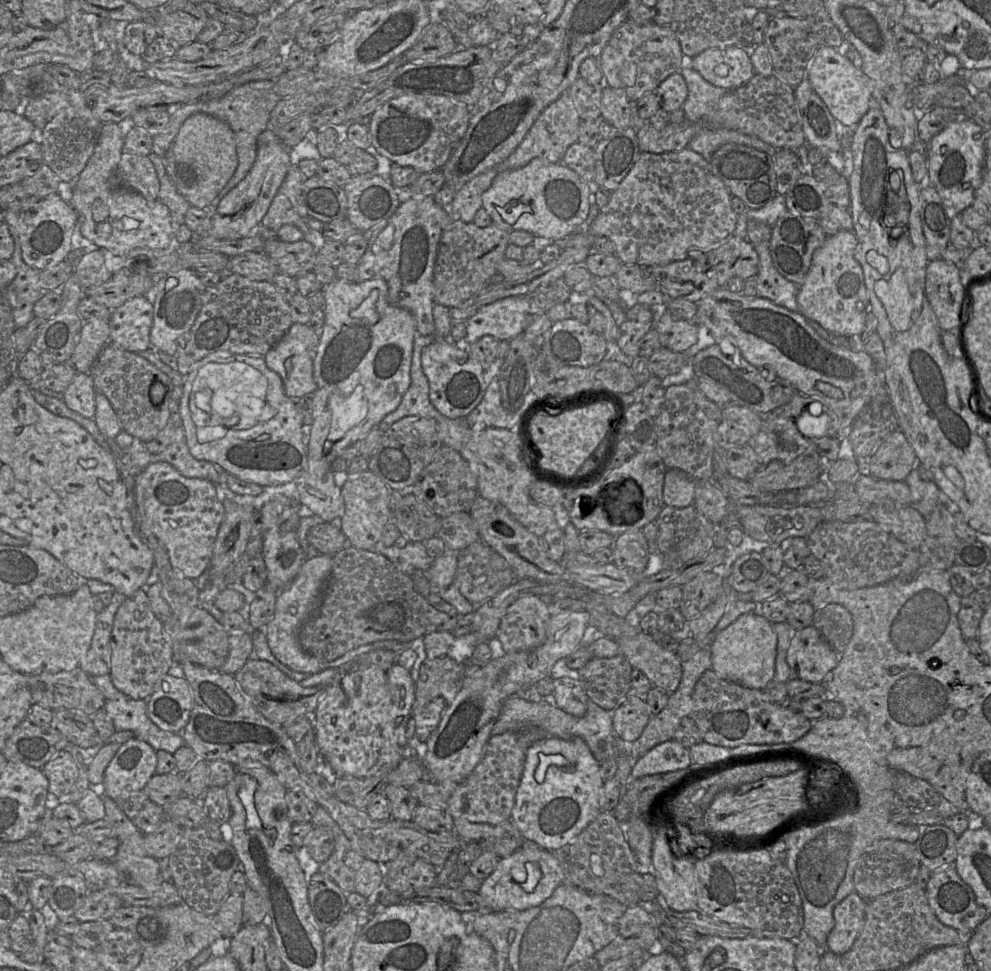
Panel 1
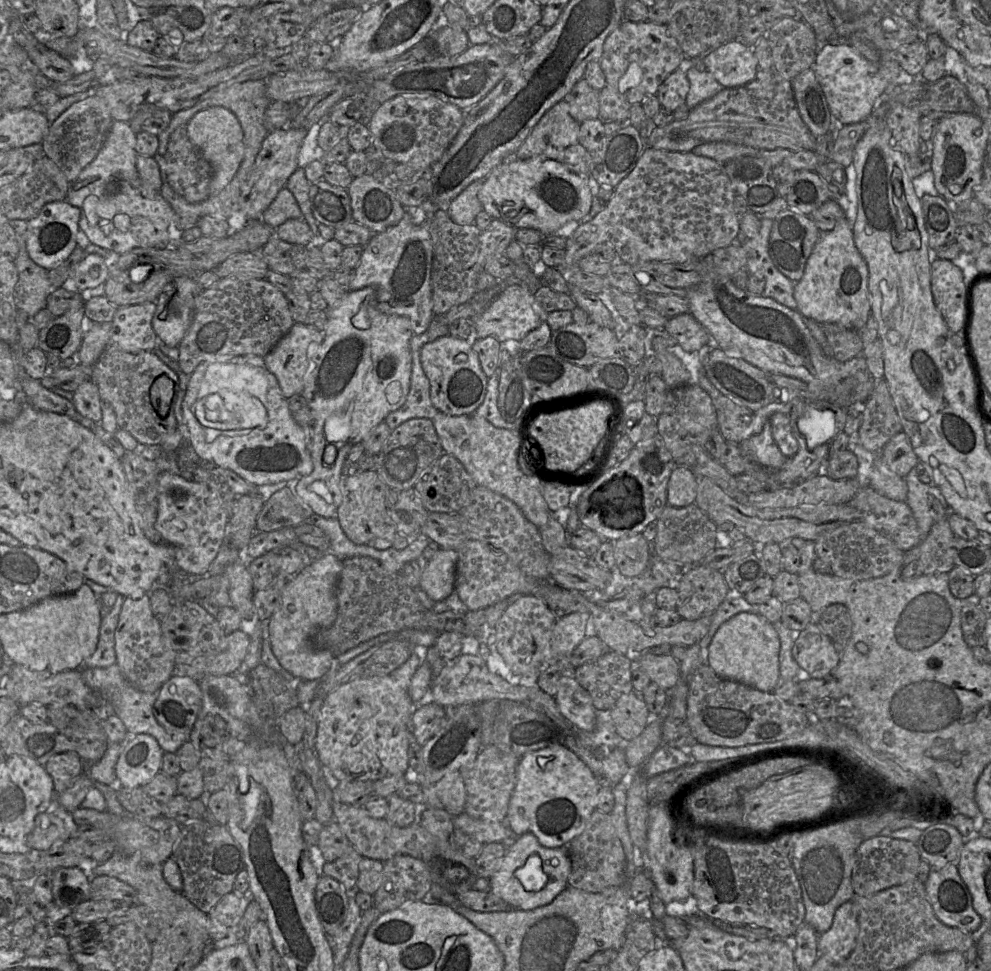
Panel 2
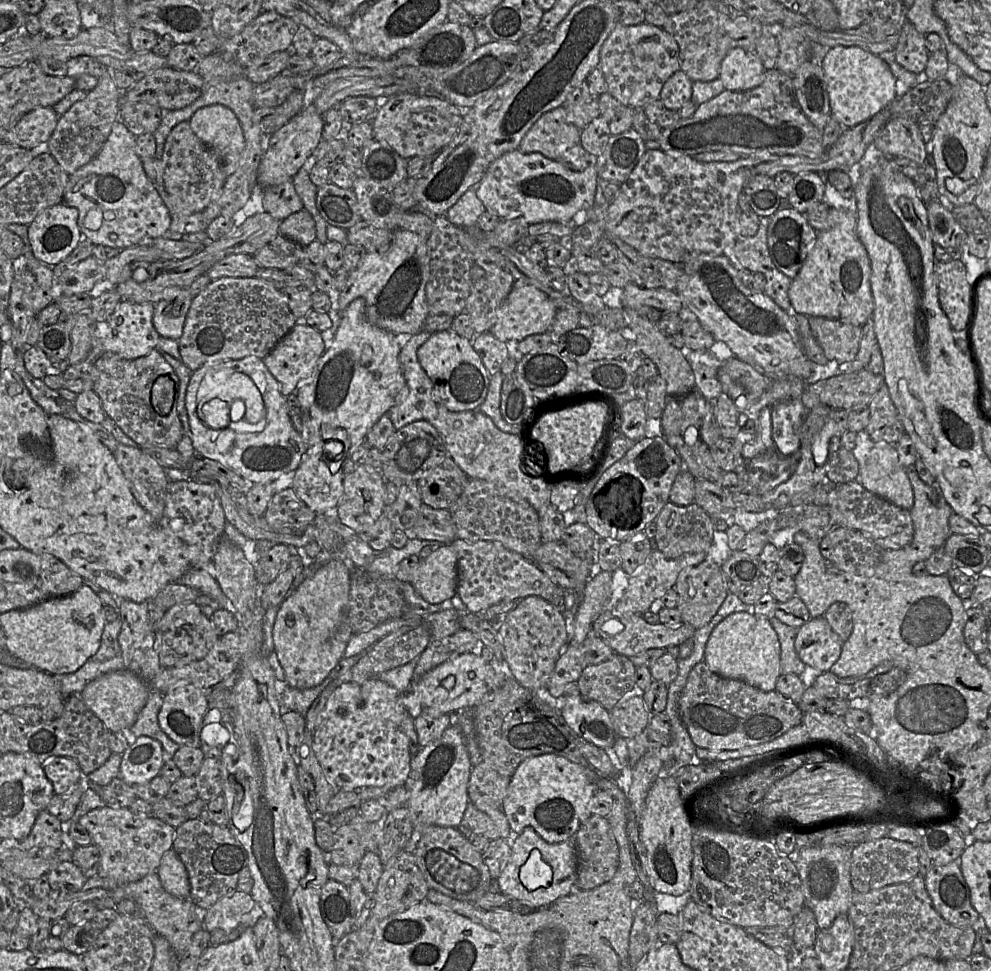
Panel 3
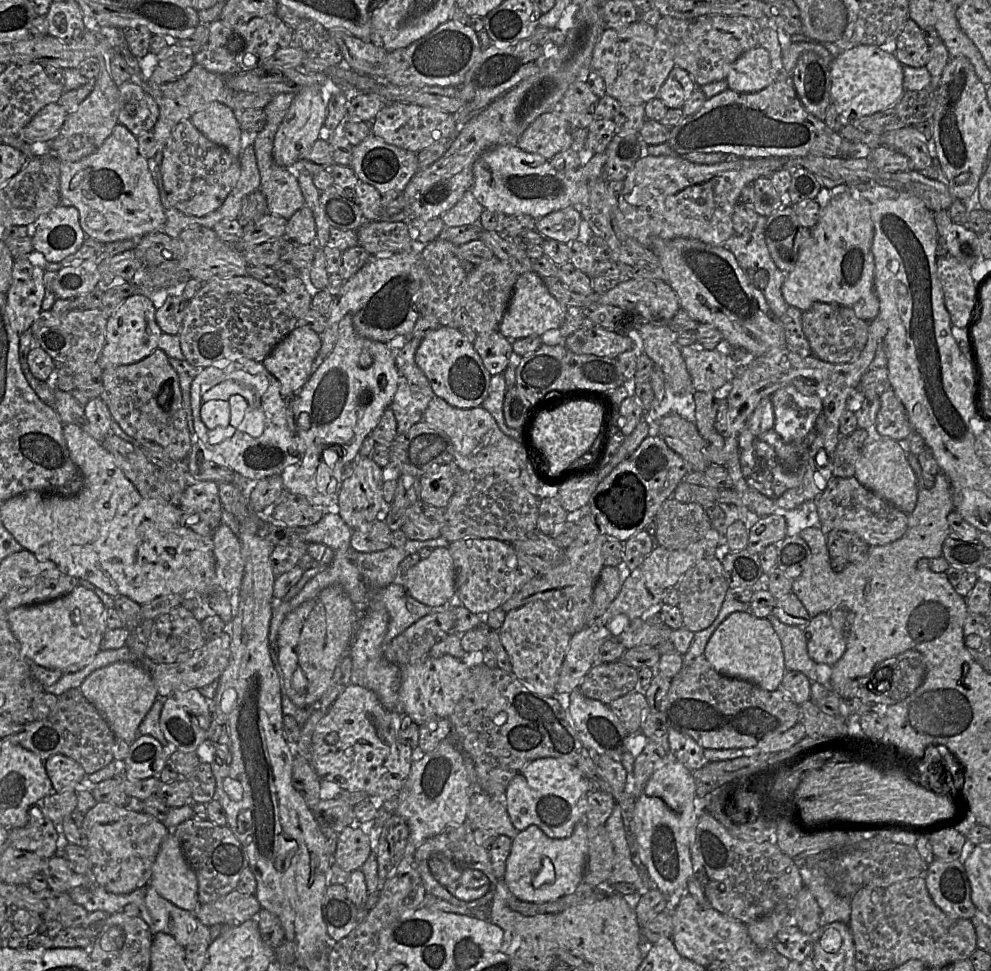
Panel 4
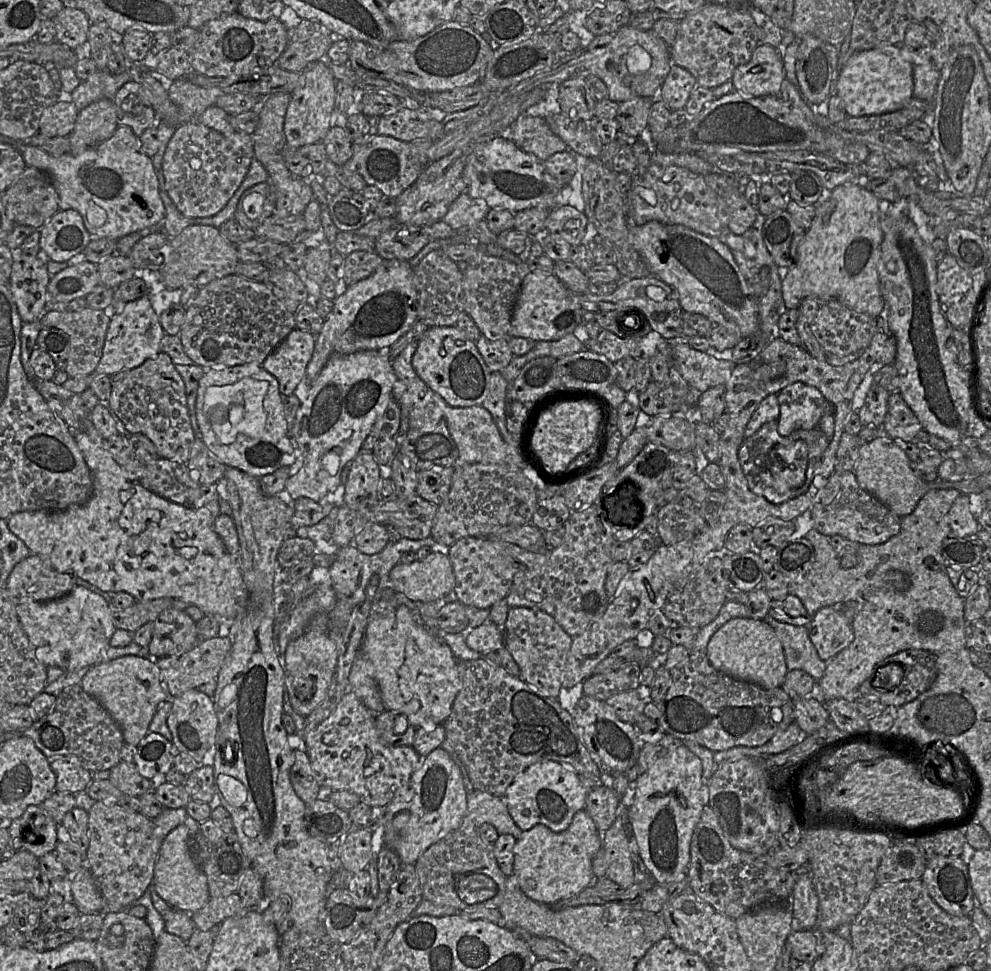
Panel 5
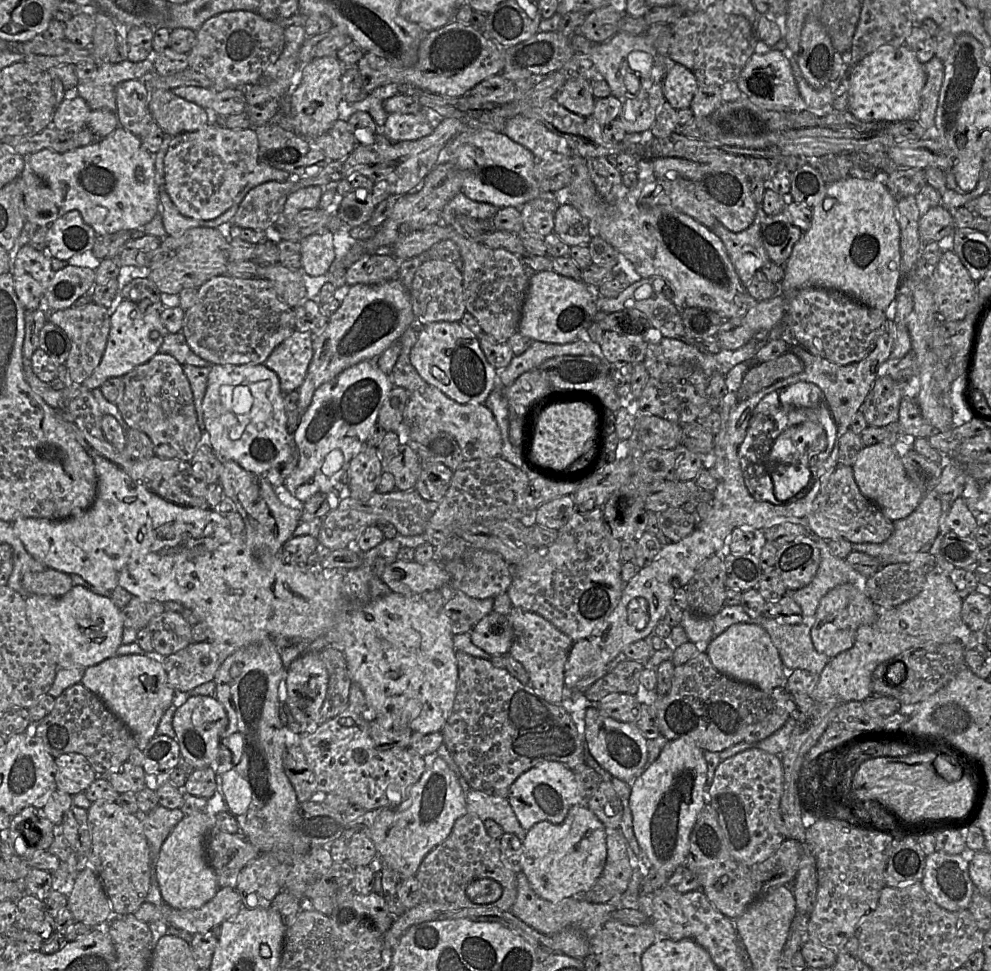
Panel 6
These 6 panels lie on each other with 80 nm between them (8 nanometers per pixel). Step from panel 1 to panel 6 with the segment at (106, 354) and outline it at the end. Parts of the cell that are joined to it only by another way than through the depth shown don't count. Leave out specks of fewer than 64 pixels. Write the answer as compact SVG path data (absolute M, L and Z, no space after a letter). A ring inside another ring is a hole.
M157 353L124 375L124 392L116 405L129 428L147 434L160 458L190 462L201 442L193 393L182 365L171 355Z

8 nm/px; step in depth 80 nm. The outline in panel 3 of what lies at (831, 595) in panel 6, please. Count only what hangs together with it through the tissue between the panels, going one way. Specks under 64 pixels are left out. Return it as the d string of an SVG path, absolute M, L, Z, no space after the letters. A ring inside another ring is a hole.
M823 617L810 618L798 628L795 650L805 665L830 671L841 655L843 642Z

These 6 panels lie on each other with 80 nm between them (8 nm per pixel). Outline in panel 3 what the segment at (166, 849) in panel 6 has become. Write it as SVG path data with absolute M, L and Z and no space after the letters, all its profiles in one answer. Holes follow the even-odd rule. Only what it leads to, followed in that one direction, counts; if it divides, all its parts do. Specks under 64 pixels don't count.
M173 848L164 853L156 873L168 893L189 899L191 887L188 872Z

